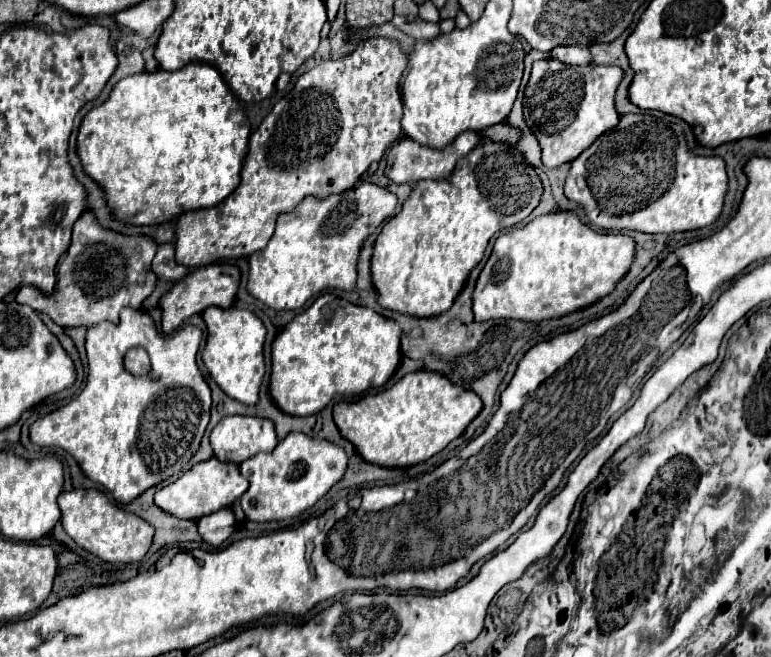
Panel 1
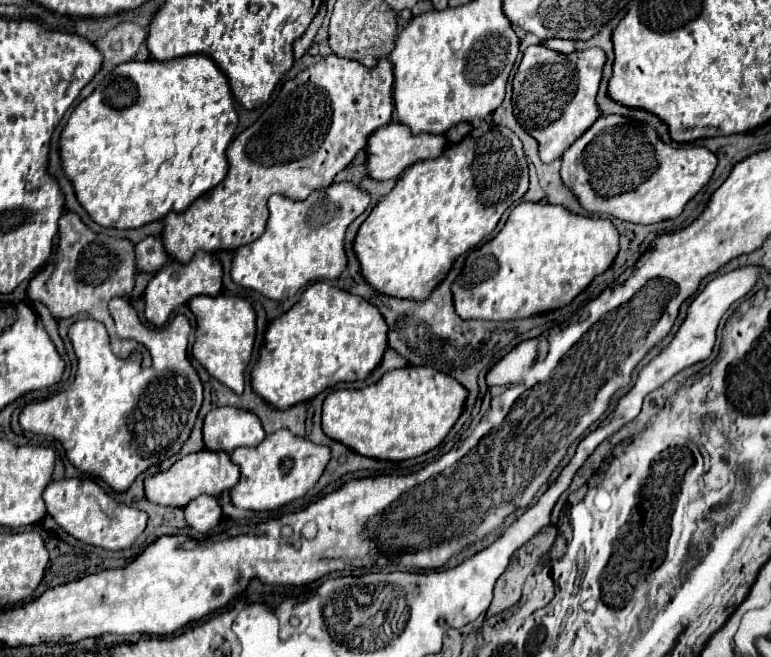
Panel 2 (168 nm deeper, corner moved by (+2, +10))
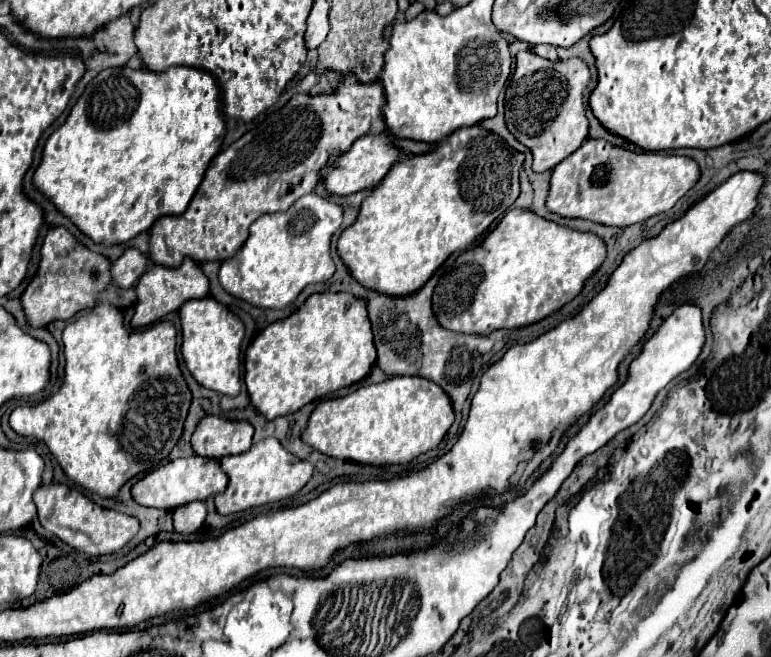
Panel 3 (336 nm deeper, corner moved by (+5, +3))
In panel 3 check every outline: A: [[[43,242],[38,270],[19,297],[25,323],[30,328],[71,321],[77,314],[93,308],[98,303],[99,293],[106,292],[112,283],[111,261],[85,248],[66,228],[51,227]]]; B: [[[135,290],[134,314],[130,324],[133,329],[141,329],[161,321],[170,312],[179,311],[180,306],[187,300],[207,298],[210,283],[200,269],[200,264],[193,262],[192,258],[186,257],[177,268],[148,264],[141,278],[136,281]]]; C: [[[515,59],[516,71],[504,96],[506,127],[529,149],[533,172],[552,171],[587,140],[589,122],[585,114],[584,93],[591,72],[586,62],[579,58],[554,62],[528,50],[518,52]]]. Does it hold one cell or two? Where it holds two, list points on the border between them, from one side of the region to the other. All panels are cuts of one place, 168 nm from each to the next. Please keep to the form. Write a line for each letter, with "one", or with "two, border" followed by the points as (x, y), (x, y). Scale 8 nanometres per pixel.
A: one
B: one
C: one

